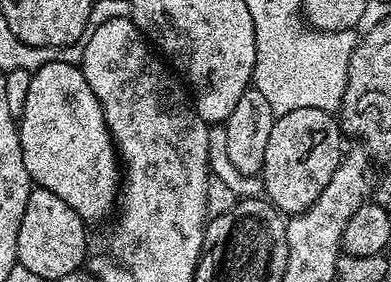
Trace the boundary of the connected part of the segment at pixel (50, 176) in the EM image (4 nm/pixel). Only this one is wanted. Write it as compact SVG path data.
M57 60L33 70L27 102L17 126L24 167L30 172L30 180L35 186L52 191L52 195L60 195L60 199L64 199L64 203L87 223L102 221L110 212L115 212L120 197L120 158L102 115L102 104L96 99L92 87L88 87L79 66Z

